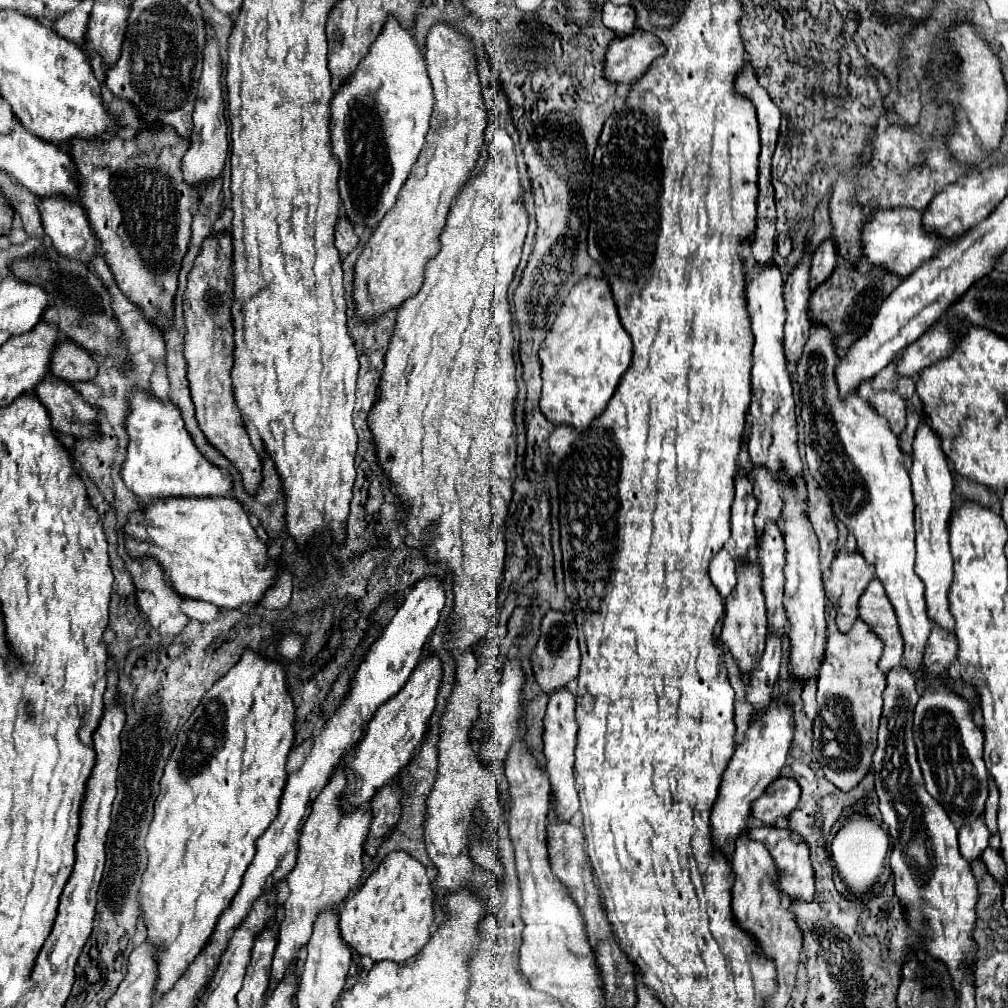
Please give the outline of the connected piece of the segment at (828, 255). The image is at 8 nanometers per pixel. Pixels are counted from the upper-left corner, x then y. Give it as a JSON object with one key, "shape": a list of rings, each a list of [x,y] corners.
{"shape":[[[829,237],[815,249],[815,259],[811,265],[811,287],[823,283],[823,279],[827,279],[827,275],[831,275],[831,271],[835,269],[835,263],[837,263],[837,245]]]}

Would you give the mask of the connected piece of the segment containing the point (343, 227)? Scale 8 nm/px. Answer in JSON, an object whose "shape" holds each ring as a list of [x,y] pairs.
{"shape":[[[339,215],[337,225],[335,225],[335,247],[339,249],[341,257],[347,257],[347,253],[351,253],[359,243],[359,237],[351,225],[351,221],[347,219],[347,215]]]}

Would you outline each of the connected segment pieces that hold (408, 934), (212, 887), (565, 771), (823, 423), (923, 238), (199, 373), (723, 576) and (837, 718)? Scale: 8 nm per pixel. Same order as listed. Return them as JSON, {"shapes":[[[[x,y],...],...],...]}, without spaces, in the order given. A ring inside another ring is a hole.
{"shapes":[[[[407,851],[389,853],[371,873],[359,893],[349,897],[339,913],[341,935],[359,955],[369,955],[373,961],[407,961],[431,937],[431,927],[437,917],[435,893],[427,877],[427,869]]],[[[245,649],[241,659],[231,667],[231,671],[227,675],[223,675],[223,679],[219,679],[207,691],[207,695],[201,699],[197,709],[191,713],[191,717],[179,729],[173,755],[171,755],[171,759],[165,767],[165,773],[161,777],[161,791],[159,791],[159,797],[155,801],[155,817],[153,817],[149,833],[147,833],[145,847],[147,847],[147,853],[149,853],[149,865],[147,865],[147,871],[143,875],[143,885],[141,885],[141,911],[143,911],[143,917],[145,917],[147,931],[149,931],[147,939],[153,941],[155,945],[165,947],[163,953],[159,955],[159,983],[157,983],[159,985],[157,987],[159,995],[169,991],[177,983],[177,979],[187,971],[187,967],[193,963],[193,959],[203,951],[203,947],[211,939],[219,915],[225,911],[225,907],[229,907],[231,899],[239,891],[241,877],[255,857],[257,839],[267,831],[267,827],[271,825],[271,821],[279,813],[279,799],[283,795],[285,781],[287,781],[287,755],[289,755],[289,751],[293,749],[293,743],[295,743],[295,711],[297,711],[295,701],[293,701],[293,697],[287,689],[285,667],[281,667],[281,663],[277,663],[277,661],[265,659],[257,651]]],[[[559,687],[549,695],[547,715],[545,715],[545,759],[547,759],[547,773],[551,779],[551,789],[557,801],[557,815],[563,821],[569,821],[579,811],[579,797],[573,777],[573,751],[575,751],[575,737],[577,737],[577,723],[575,723],[575,695],[567,687]]],[[[813,323],[803,355],[797,365],[797,383],[801,389],[801,419],[805,425],[807,467],[813,479],[825,489],[831,499],[835,515],[857,537],[857,547],[867,561],[875,565],[875,575],[881,579],[891,605],[895,607],[899,629],[905,641],[903,661],[927,689],[943,687],[965,699],[973,711],[979,709],[979,695],[971,683],[963,679],[931,677],[925,673],[923,657],[933,623],[927,615],[925,587],[915,573],[915,529],[913,529],[913,495],[911,479],[905,469],[899,439],[889,427],[889,421],[859,395],[849,391],[843,399],[839,395],[835,367],[839,365],[835,351],[835,333],[823,325]]],[[[895,207],[895,209],[877,209],[873,217],[867,221],[863,227],[861,243],[863,243],[863,255],[875,263],[883,265],[889,271],[895,271],[897,275],[911,275],[915,269],[919,269],[923,263],[933,259],[945,245],[953,243],[957,237],[941,237],[931,229],[925,229],[923,223],[923,213],[915,209],[905,209],[905,207]]],[[[211,233],[195,259],[189,273],[187,291],[183,295],[185,311],[185,359],[187,359],[187,379],[191,387],[191,397],[195,403],[195,415],[205,437],[241,471],[243,485],[249,495],[261,485],[261,459],[251,445],[251,437],[245,429],[239,405],[233,395],[231,367],[233,367],[233,323],[231,323],[231,263],[233,245],[231,233]]],[[[725,547],[713,557],[709,565],[709,575],[711,575],[713,585],[721,593],[721,597],[727,597],[733,591],[737,583],[737,563]]],[[[837,603],[827,611],[827,643],[825,655],[817,681],[817,703],[819,713],[813,725],[813,755],[819,761],[825,777],[835,783],[841,791],[853,789],[869,771],[873,751],[877,747],[877,727],[883,707],[883,689],[885,673],[877,667],[877,661],[883,653],[883,641],[871,627],[857,619],[847,633],[837,629]],[[839,697],[843,709],[827,709],[827,699]]]]}

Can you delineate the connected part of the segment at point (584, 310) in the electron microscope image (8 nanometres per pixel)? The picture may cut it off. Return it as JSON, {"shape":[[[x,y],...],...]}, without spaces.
{"shape":[[[585,275],[567,295],[551,331],[539,349],[543,367],[541,411],[551,423],[567,423],[585,431],[613,397],[617,383],[629,367],[633,343],[615,309],[611,285],[605,277]]]}

